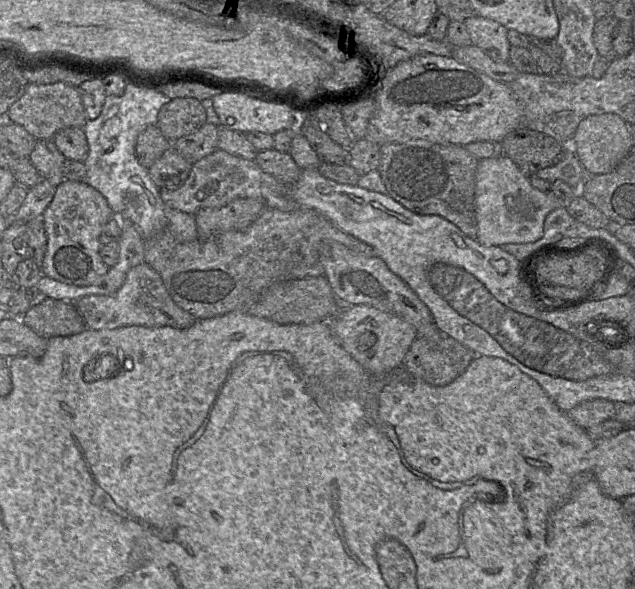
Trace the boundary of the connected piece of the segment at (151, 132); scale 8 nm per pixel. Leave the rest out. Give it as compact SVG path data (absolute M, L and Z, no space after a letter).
M149 125L138 135L135 145L135 156L138 163L149 169L171 146L157 125Z

